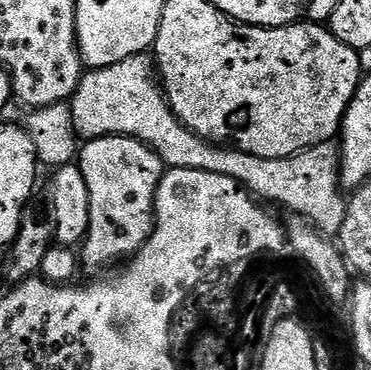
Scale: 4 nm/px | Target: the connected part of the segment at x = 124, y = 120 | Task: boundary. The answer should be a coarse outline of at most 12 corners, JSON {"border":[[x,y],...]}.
{"border":[[137,53],[31,109],[43,166],[80,140],[135,137],[171,169],[212,171],[337,235],[347,198],[325,141],[260,159],[184,128]]}

